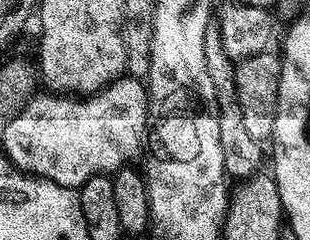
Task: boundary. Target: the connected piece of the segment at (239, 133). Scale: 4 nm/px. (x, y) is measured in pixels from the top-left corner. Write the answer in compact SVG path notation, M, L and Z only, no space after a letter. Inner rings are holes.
M211 20L207 30L205 30L205 58L207 59L207 70L209 70L209 75L215 85L216 98L218 100L220 131L218 142L223 149L225 171L230 177L252 177L262 167L260 164L263 158L263 146L262 143L253 141L243 124L243 112L241 112L236 92L236 63L225 52L220 25L215 20Z

